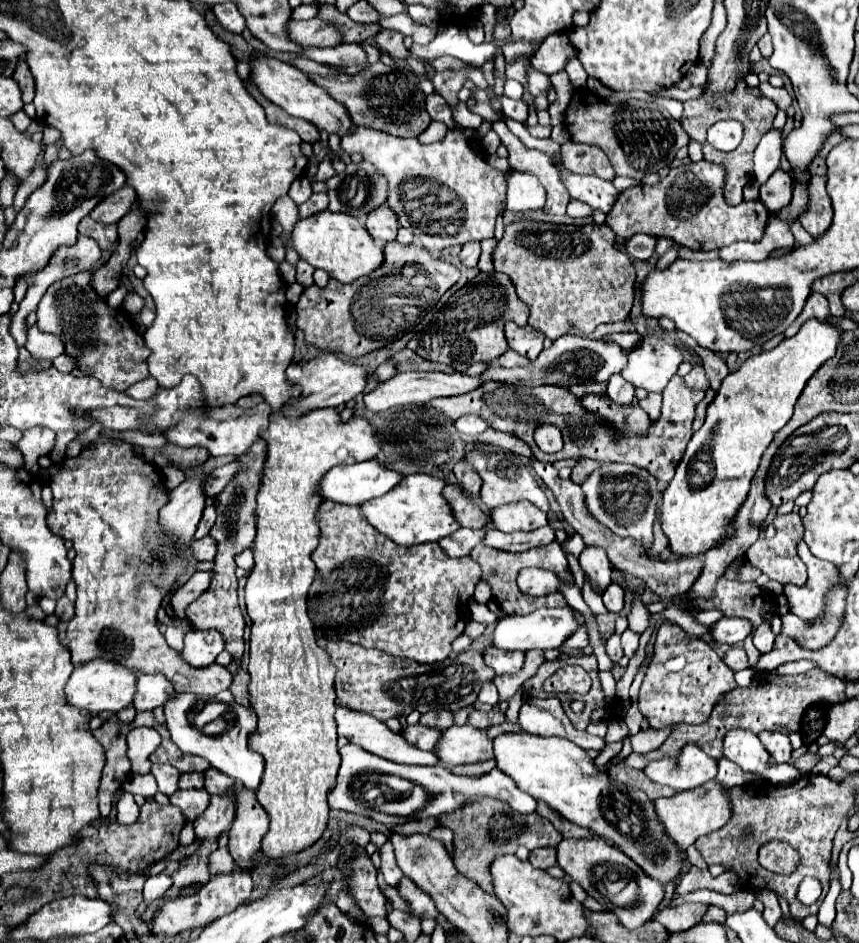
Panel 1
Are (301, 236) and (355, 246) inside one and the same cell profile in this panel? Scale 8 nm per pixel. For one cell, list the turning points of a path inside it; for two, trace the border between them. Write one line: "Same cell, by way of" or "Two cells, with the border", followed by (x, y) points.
Same cell, by way of (330, 235)

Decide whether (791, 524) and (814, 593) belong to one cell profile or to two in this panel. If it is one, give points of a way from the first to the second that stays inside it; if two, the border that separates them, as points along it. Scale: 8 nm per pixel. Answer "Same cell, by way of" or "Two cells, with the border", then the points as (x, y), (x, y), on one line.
Two cells, with the border (785, 586), (792, 584), (801, 587), (807, 583), (808, 570), (797, 552), (799, 544), (804, 540)

